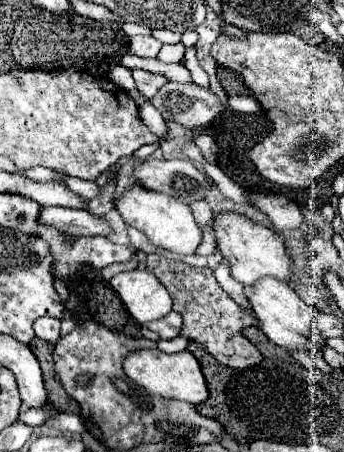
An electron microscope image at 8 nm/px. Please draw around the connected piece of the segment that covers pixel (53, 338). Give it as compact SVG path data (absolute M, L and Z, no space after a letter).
M54 317L36 319L34 331L36 331L36 335L40 339L50 341L50 343L56 343L60 339L60 319L54 319Z

